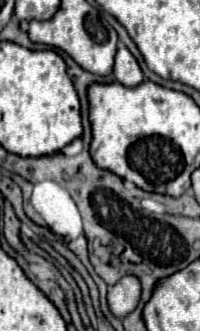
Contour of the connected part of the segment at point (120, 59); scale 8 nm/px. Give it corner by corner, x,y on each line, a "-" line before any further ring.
119,42
119,48
117,48
117,54
115,54
113,76
123,86
137,86
137,84
141,84
145,80
137,60
133,58
133,54
121,42

